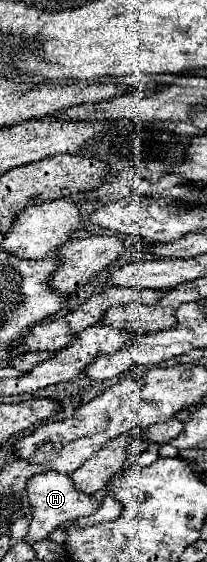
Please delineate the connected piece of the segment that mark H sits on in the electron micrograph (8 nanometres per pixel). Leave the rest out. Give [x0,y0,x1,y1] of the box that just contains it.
[26,472,98,544]

